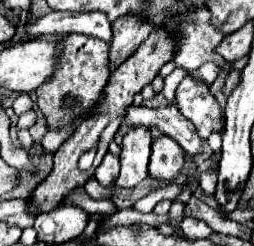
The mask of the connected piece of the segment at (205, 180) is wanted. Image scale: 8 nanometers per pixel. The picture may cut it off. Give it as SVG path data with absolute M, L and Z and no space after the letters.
M205 170L205 172L201 174L199 186L203 188L203 192L213 194L213 192L215 192L215 186L217 186L217 170Z

